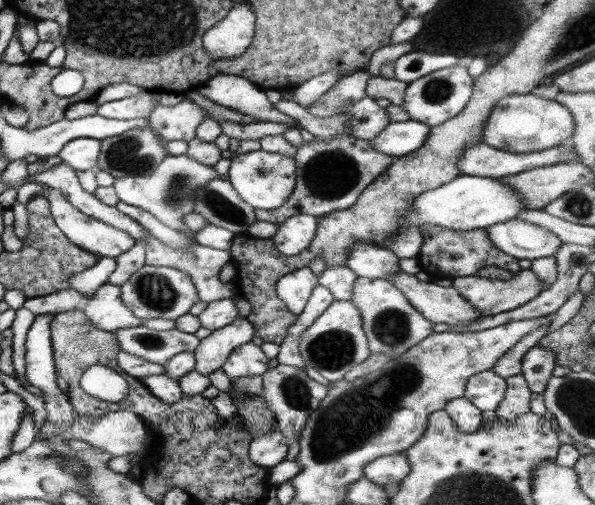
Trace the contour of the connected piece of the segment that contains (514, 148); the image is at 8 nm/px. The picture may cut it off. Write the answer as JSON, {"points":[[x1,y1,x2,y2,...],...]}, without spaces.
{"points":[[512,94,502,98,489,115,482,134,482,143,495,147,496,150,522,153,543,151,562,144,570,143,575,133,575,120,556,99,547,100,529,94]]}

